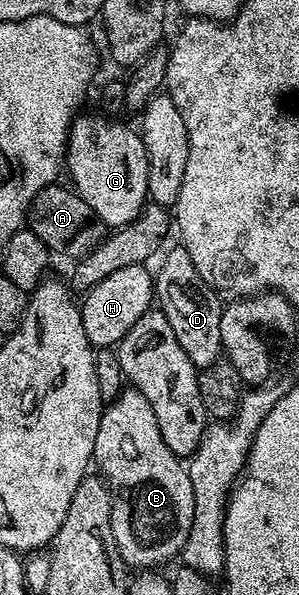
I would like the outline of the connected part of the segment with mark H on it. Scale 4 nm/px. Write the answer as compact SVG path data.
M141 264L124 266L124 270L108 274L104 282L96 282L96 286L92 286L92 290L81 297L84 334L88 334L88 342L95 349L114 348L155 303L154 276L148 269Z

